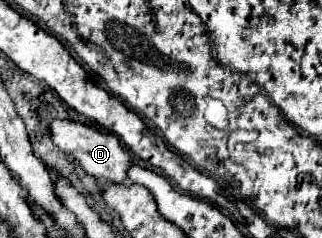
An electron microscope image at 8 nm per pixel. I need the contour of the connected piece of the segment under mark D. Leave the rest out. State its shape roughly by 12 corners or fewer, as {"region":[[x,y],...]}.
{"region":[[55,120],[53,144],[97,180],[123,184],[133,166],[119,138]]}

